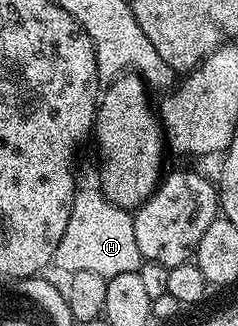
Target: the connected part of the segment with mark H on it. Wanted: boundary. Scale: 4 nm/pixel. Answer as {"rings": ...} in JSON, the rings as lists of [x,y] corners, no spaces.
{"rings":[[[97,188],[79,190],[74,197],[67,230],[54,253],[53,266],[68,275],[76,271],[91,271],[109,279],[137,272],[142,262],[140,249],[136,244],[133,216],[113,204]]]}

